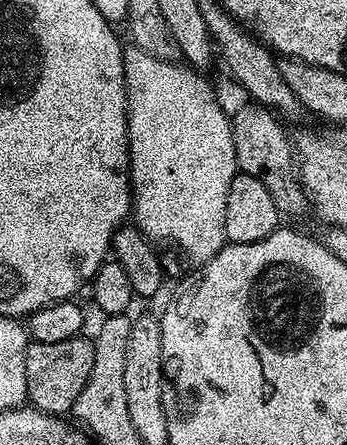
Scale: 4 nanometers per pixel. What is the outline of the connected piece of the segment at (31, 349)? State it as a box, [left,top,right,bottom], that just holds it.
[26,335,95,415]

